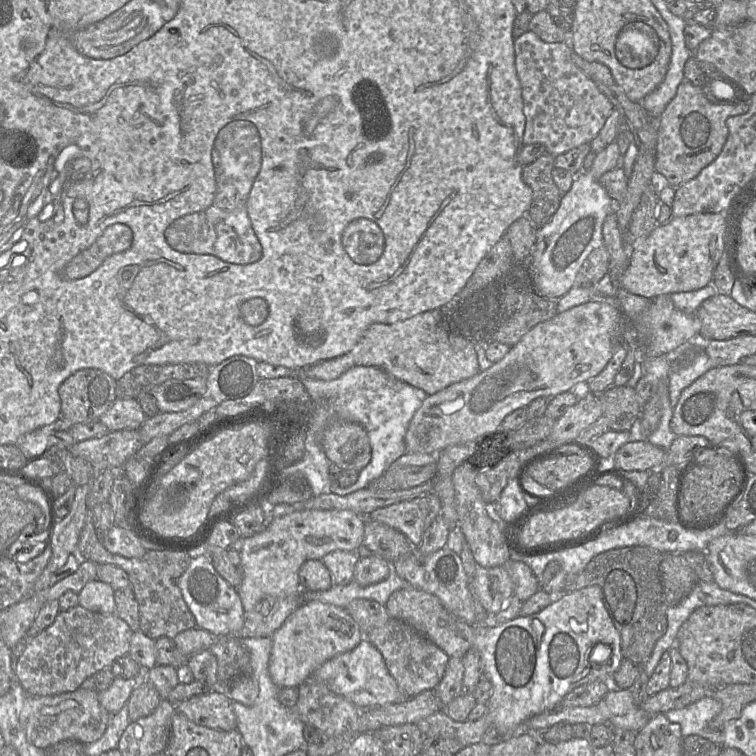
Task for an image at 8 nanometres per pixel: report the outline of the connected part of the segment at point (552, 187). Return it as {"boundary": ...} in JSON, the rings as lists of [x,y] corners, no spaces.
{"boundary":[[[545,153],[522,170],[522,179],[532,190],[527,217],[537,230],[549,222],[562,198],[552,178],[554,160],[554,156]]]}

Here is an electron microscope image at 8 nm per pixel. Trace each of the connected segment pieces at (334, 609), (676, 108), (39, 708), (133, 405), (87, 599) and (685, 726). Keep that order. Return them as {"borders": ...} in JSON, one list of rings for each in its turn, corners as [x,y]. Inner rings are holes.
{"borders":[[[[320,601],[304,602],[271,635],[269,675],[280,689],[299,687],[324,662],[354,649],[363,638],[346,608]]],[[[684,78],[675,97],[660,116],[655,158],[655,171],[659,180],[666,180],[668,185],[678,188],[695,178],[717,158],[728,138],[726,120],[731,116],[745,114],[750,108],[747,95],[739,95],[739,98],[736,101],[709,99],[703,87],[694,86]]],[[[80,687],[73,692],[50,696],[32,696],[27,694],[19,715],[19,724],[25,731],[28,742],[37,748],[49,750],[64,741],[76,741],[82,745],[98,741],[104,734],[110,717],[111,715],[99,702],[98,692],[95,689],[83,689]]],[[[116,399],[99,419],[110,431],[139,430],[146,416],[135,399]]],[[[89,581],[78,593],[78,605],[91,612],[116,614],[114,592],[107,583]]],[[[706,696],[684,708],[669,710],[664,713],[672,723],[680,725],[683,737],[701,736],[712,743],[722,746],[723,736],[720,730],[711,730],[708,725],[722,710],[720,701]]]]}

